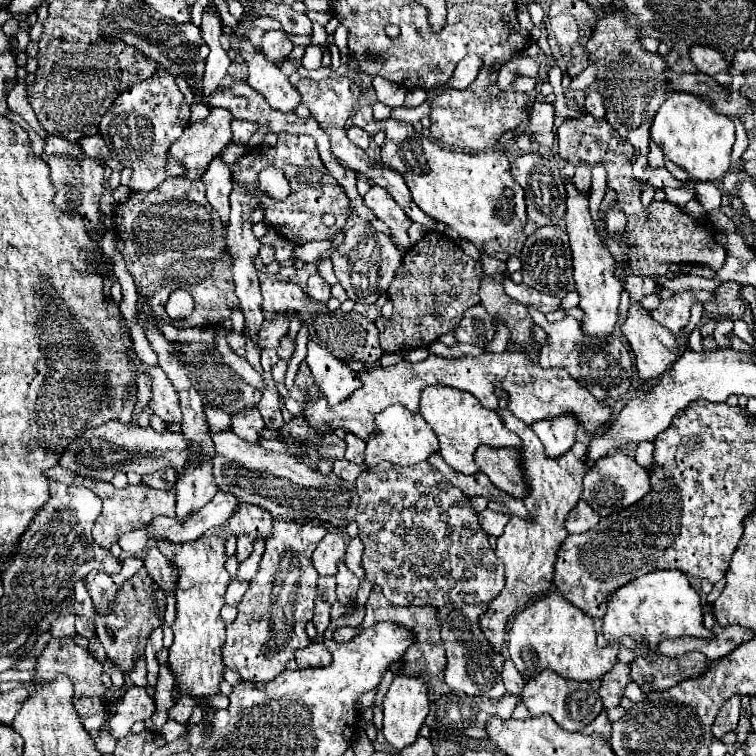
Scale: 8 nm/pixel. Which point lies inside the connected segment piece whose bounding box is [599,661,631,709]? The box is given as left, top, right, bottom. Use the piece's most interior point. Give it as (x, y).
(613, 684)

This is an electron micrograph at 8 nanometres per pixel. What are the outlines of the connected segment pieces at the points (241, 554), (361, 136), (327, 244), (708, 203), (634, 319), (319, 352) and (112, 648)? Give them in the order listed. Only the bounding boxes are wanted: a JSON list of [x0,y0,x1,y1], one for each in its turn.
[[235,537,253,563],[347,127,371,149],[295,239,333,263],[695,182,722,212],[621,303,681,381],[305,341,361,405],[95,567,167,673]]

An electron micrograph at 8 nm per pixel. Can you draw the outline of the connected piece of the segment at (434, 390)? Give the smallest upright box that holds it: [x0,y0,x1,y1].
[419,385,521,473]

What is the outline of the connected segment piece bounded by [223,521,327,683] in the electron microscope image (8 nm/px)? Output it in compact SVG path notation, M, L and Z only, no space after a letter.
M293 521L273 523L273 535L267 539L259 571L251 579L245 599L237 605L237 619L227 625L227 639L223 645L225 667L237 671L243 681L273 681L281 671L285 671L285 663L293 659L295 651L311 643L305 633L305 623L313 617L317 591L317 571L311 553L325 533L325 527L315 525Z

